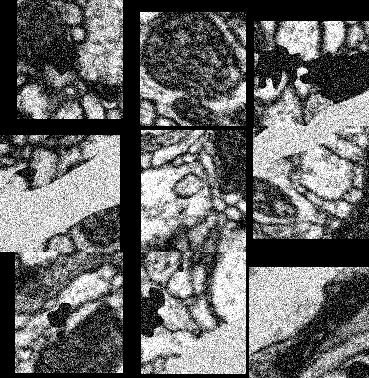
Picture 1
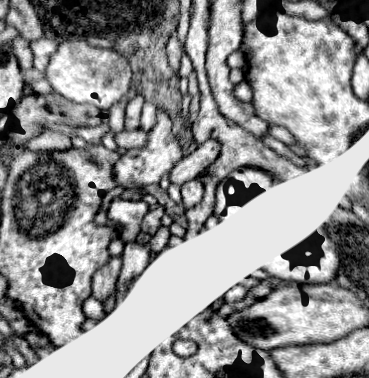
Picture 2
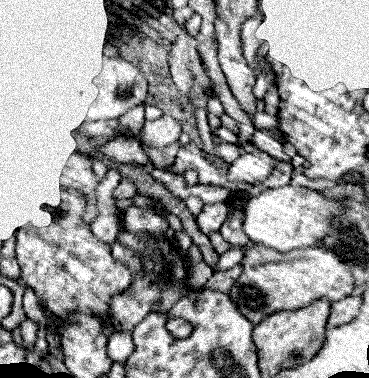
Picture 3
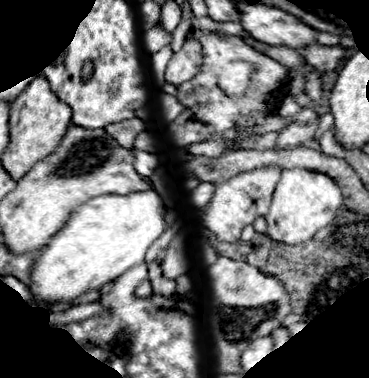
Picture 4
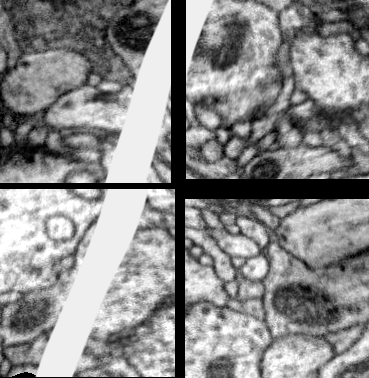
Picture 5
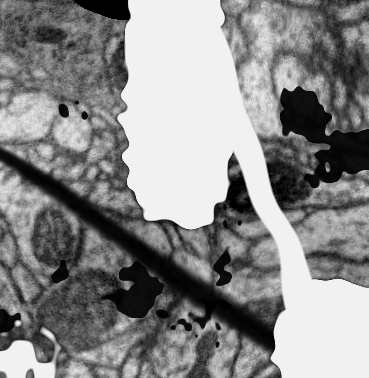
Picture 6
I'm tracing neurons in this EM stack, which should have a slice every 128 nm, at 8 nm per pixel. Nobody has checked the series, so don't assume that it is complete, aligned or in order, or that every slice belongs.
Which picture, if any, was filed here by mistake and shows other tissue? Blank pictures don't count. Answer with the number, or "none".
none

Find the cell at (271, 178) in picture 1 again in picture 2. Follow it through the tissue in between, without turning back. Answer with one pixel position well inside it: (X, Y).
(143, 168)

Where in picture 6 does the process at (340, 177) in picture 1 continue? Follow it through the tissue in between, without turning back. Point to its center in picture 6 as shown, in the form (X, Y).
(26, 121)

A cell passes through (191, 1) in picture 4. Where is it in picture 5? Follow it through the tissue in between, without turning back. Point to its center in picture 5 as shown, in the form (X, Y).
(22, 260)

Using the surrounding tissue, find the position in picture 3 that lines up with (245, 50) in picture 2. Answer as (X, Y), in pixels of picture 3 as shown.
(265, 80)

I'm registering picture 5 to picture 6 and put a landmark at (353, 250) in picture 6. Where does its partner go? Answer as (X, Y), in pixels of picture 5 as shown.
(354, 244)

